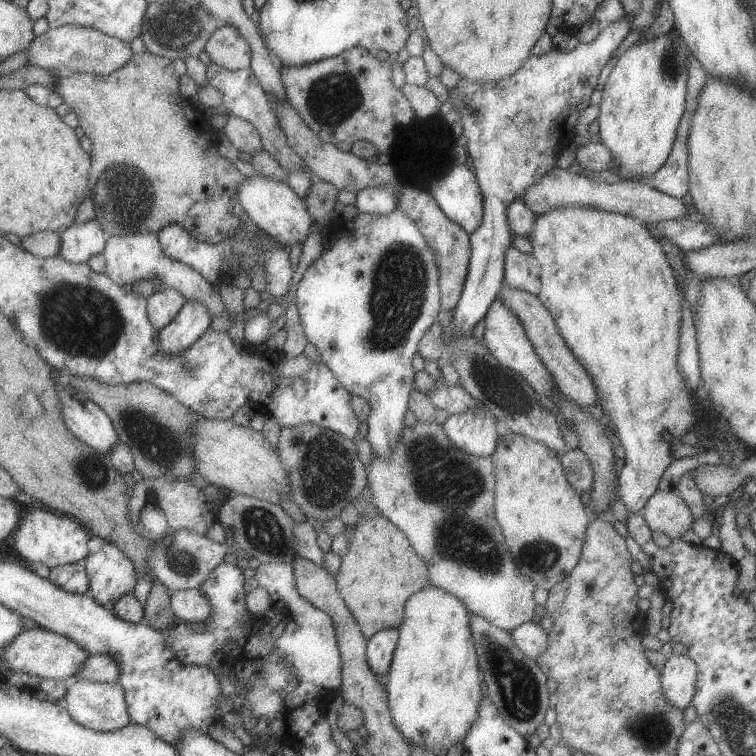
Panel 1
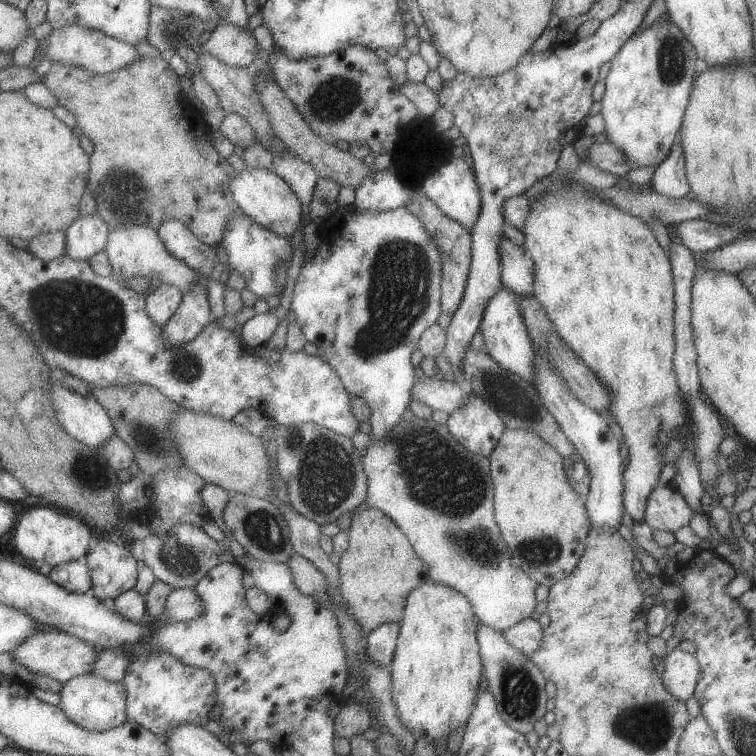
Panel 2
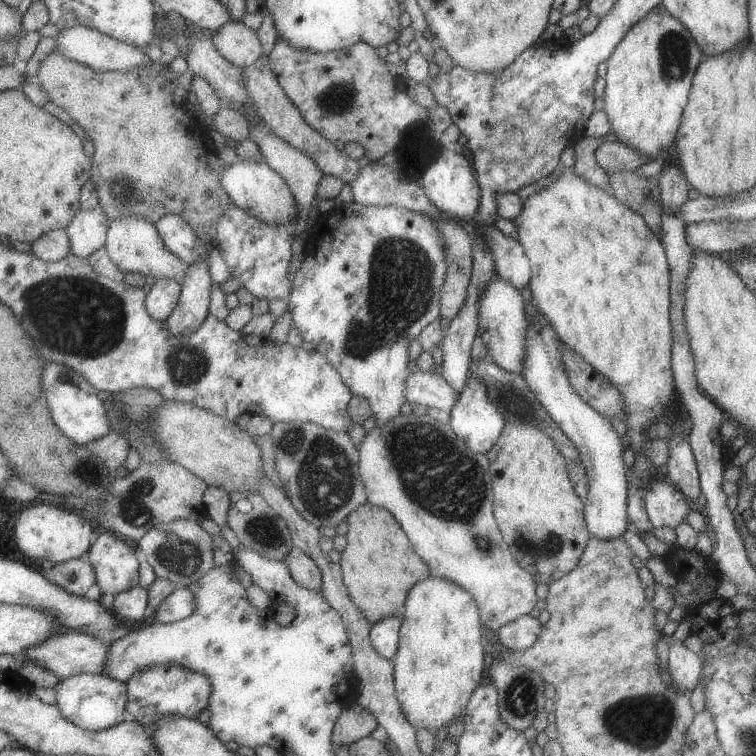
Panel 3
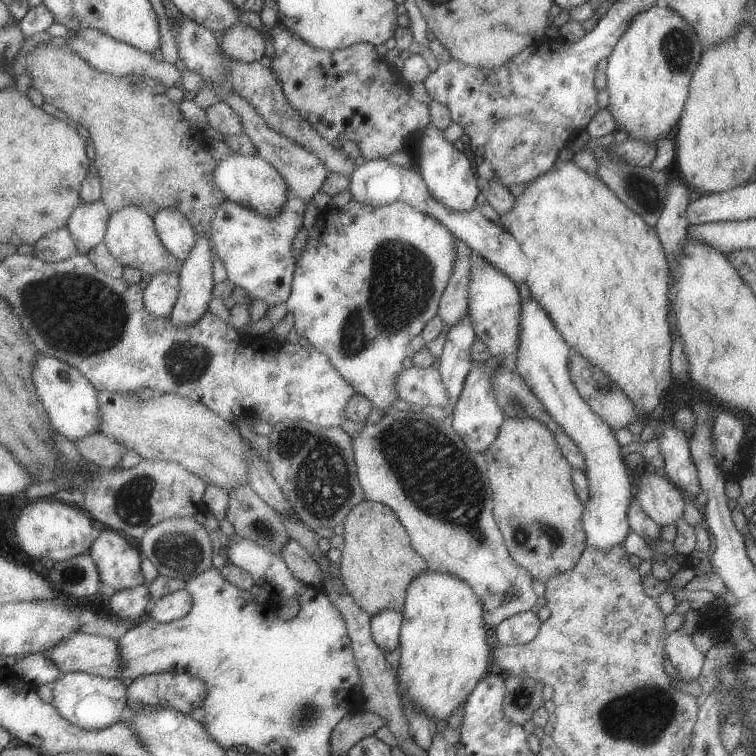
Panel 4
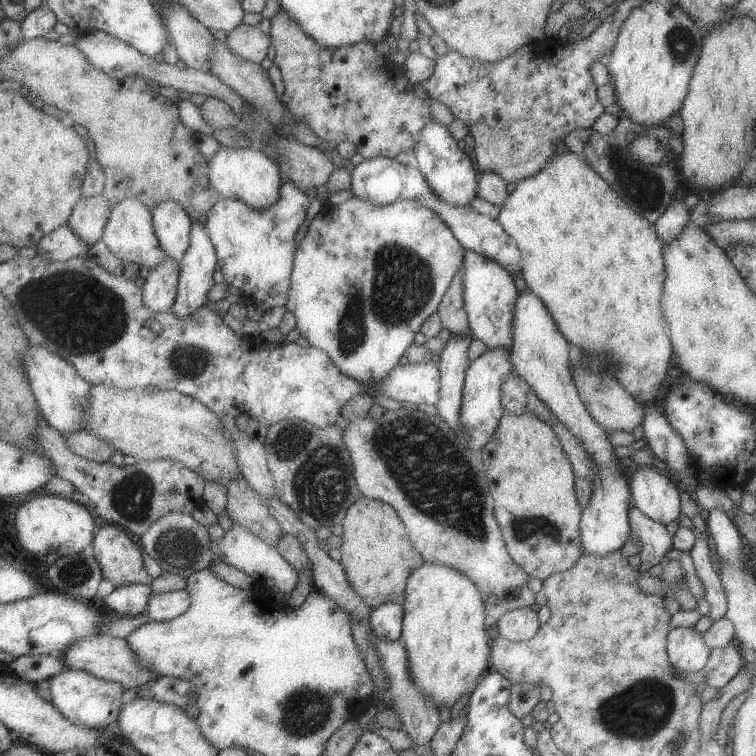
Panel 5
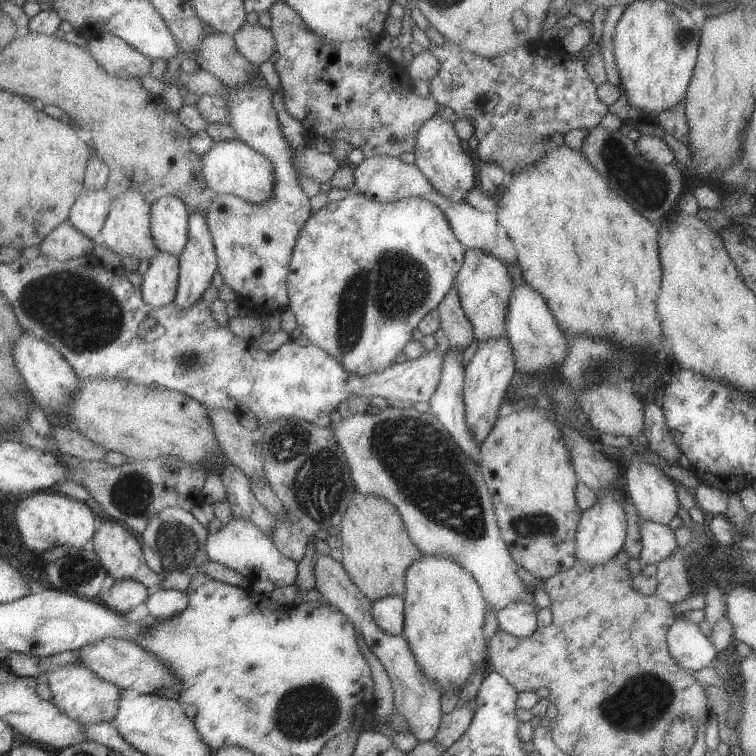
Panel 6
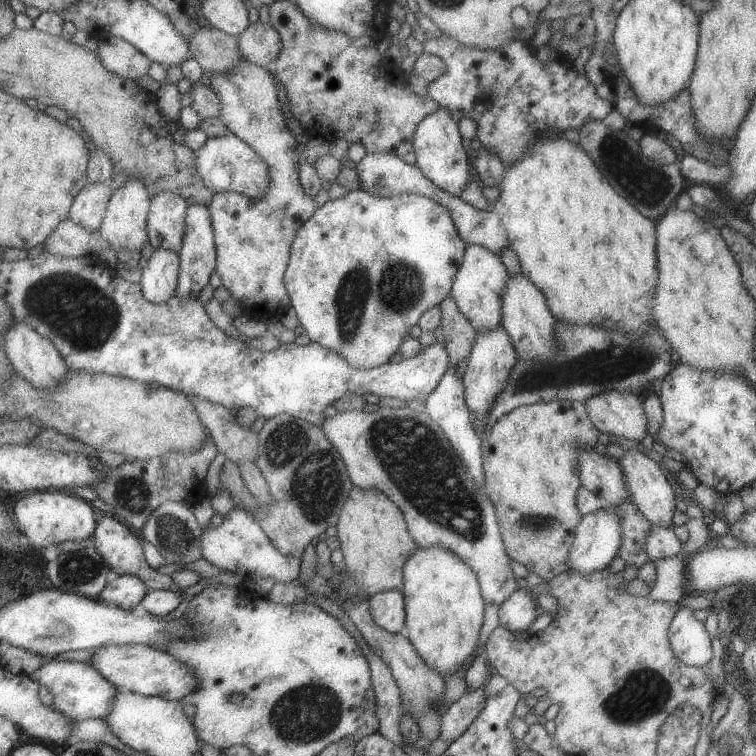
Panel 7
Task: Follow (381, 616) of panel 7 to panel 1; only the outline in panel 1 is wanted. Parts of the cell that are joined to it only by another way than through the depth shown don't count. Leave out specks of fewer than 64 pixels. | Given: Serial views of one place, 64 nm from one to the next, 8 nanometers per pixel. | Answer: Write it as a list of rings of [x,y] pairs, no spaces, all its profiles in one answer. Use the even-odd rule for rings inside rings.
[[[381,628],[371,638],[367,638],[365,658],[373,676],[375,674],[387,676],[393,652],[397,648],[397,640],[399,640],[399,630],[395,628]]]

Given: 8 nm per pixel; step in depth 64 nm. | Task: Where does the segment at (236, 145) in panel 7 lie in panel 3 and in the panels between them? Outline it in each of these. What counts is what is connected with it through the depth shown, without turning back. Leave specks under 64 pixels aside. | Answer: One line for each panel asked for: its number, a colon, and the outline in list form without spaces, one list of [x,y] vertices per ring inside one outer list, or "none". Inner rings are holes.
3: [[[239,160],[233,166],[227,166],[221,176],[221,188],[235,204],[235,208],[243,210],[245,214],[257,218],[257,222],[263,222],[267,226],[287,226],[297,218],[297,208],[295,208],[297,204],[287,184],[265,162],[251,164],[251,162]]]
4: [[[231,154],[231,156],[223,158],[221,162],[215,164],[213,180],[215,180],[217,188],[227,196],[229,202],[245,206],[251,212],[259,212],[265,218],[277,216],[283,210],[283,206],[287,204],[287,194],[289,194],[287,182],[269,162],[265,162],[257,154],[255,156]]]
5: [[[221,148],[213,158],[209,160],[209,182],[211,186],[229,200],[241,200],[249,208],[255,210],[267,210],[273,204],[277,204],[281,192],[281,170],[279,166],[259,152],[257,148],[247,148],[247,150],[231,150],[231,148]]]
6: [[[233,140],[233,142],[213,144],[211,150],[201,156],[201,160],[203,160],[201,170],[205,176],[205,184],[217,194],[239,196],[241,200],[255,206],[263,206],[273,196],[273,188],[275,188],[273,164],[261,152],[249,148],[245,142]]]

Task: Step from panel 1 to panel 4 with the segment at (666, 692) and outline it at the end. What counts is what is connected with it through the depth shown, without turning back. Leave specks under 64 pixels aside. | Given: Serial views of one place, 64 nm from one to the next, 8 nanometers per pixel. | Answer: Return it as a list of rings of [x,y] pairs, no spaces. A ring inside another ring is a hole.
[[[671,632],[665,638],[665,654],[675,668],[675,678],[683,682],[693,682],[703,670],[705,656],[695,648],[691,636],[683,636],[681,632]]]

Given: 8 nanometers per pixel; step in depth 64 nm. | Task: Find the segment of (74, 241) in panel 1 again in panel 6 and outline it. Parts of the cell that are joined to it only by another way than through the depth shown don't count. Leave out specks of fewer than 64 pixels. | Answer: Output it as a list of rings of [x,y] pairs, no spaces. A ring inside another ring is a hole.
[[[105,188],[97,192],[83,190],[69,210],[69,222],[79,234],[91,238],[93,242],[99,242],[99,234],[109,214],[109,208],[111,198]]]

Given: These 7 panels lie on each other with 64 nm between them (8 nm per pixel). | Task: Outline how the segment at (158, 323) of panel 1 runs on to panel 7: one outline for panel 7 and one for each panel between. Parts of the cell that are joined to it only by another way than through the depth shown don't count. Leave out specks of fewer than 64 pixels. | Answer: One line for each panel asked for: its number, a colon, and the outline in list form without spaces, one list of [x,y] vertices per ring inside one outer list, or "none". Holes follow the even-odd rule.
2: [[[159,284],[151,294],[145,298],[145,312],[153,320],[153,324],[161,326],[173,316],[181,302],[181,290],[171,284]]]
3: [[[157,280],[145,294],[147,314],[157,322],[165,322],[175,310],[179,296],[181,296],[181,284],[177,284],[175,280]]]
4: [[[157,274],[143,290],[143,308],[155,318],[169,318],[179,296],[177,274]]]
5: [[[165,258],[157,264],[157,268],[149,270],[149,276],[143,286],[143,306],[163,314],[169,312],[177,298],[179,286],[179,262],[173,258]]]
6: [[[155,254],[149,262],[149,270],[141,276],[141,296],[151,308],[167,306],[175,300],[179,282],[179,258],[171,254]]]
7: [[[155,250],[141,270],[141,294],[145,302],[163,304],[175,296],[179,278],[179,254],[171,250]]]

